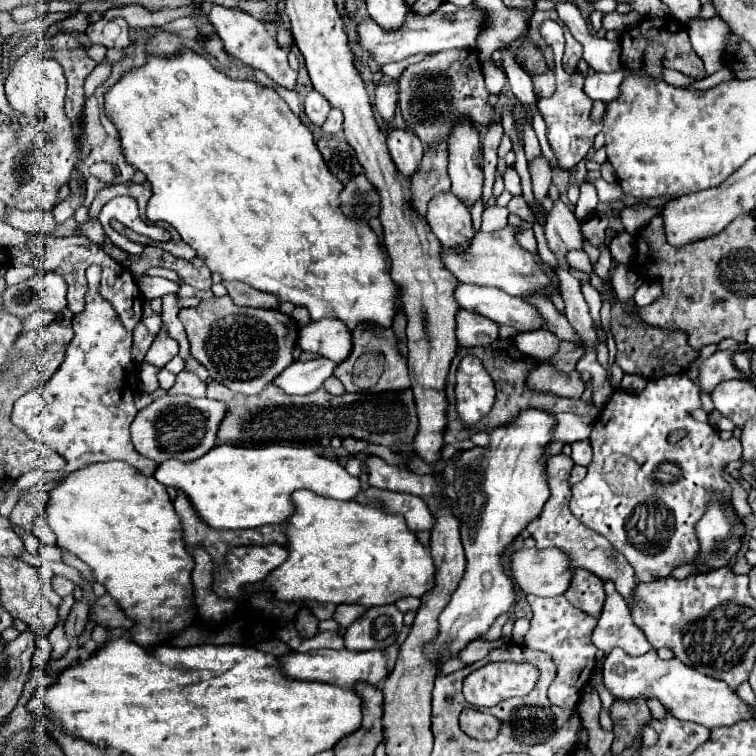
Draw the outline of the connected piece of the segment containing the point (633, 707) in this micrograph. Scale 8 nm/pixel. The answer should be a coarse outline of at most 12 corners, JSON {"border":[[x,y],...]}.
{"border":[[614,701],[612,755],[622,753],[648,725],[646,701]]}

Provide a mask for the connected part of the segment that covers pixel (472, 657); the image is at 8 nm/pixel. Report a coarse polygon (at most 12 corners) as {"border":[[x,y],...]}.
{"border":[[504,639],[496,643],[472,641],[468,653],[460,655],[460,661],[470,665],[490,653],[490,649],[506,643]]}

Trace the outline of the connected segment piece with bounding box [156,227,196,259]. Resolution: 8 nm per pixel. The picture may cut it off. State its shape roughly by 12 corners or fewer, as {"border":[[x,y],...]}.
{"border":[[172,227],[170,241],[156,243],[176,257],[192,259],[196,255]]}

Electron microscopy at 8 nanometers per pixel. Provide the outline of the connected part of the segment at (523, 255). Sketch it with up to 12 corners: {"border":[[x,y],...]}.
{"border":[[510,225],[478,231],[466,249],[442,247],[462,283],[514,297],[548,295],[542,259]]}

